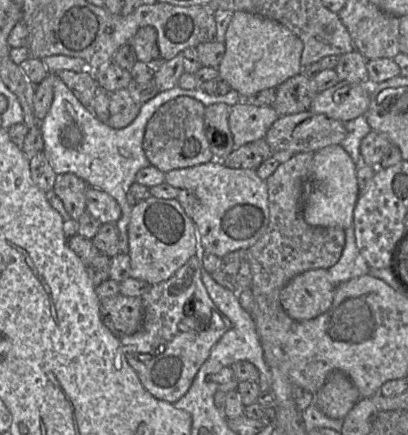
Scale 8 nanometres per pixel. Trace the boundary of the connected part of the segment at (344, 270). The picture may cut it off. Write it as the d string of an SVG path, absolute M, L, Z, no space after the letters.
M352 221L352 224L345 229L345 246L341 257L328 269L327 278L334 286L338 286L352 278L369 274L369 270L369 265L357 248Z

